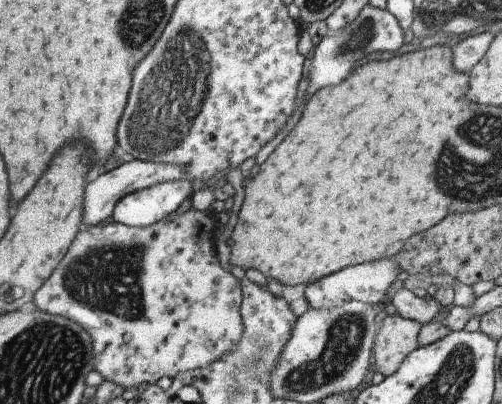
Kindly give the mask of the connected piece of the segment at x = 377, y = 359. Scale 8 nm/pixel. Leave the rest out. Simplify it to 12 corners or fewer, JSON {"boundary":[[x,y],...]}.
{"boundary":[[380,314],[371,366],[384,376],[418,346],[420,324]]}

